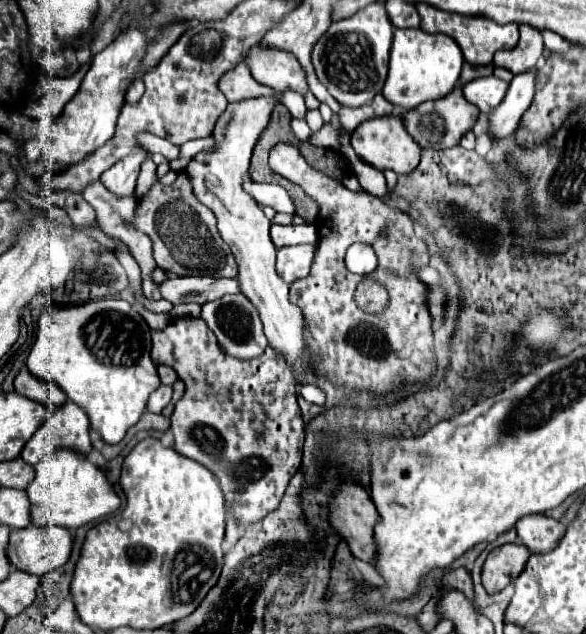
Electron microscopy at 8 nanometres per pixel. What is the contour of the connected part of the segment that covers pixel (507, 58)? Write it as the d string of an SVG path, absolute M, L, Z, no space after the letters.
M520 25L520 41L514 49L510 51L496 51L494 55L494 65L504 67L510 73L526 73L526 69L532 69L538 65L542 57L544 45L538 29L530 25Z

